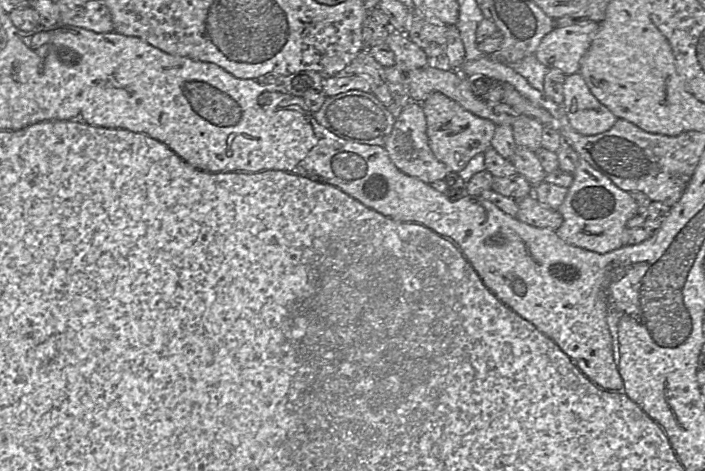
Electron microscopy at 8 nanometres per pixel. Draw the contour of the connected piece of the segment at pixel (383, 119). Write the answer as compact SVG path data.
M349 90L326 97L322 107L313 116L320 125L341 138L382 147L386 144L396 120L373 93L361 90Z

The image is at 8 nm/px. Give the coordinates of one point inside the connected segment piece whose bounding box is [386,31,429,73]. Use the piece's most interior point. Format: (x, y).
(408, 56)

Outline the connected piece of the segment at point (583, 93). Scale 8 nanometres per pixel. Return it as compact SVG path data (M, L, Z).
M579 74L567 75L563 86L562 107L571 127L583 135L609 130L618 118L591 93Z

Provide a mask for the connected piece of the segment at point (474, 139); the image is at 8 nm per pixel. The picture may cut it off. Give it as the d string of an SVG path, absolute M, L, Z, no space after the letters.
M439 92L431 94L421 104L426 117L430 148L437 160L444 163L448 172L460 172L474 156L483 154L491 147L497 127L492 121L472 114Z

